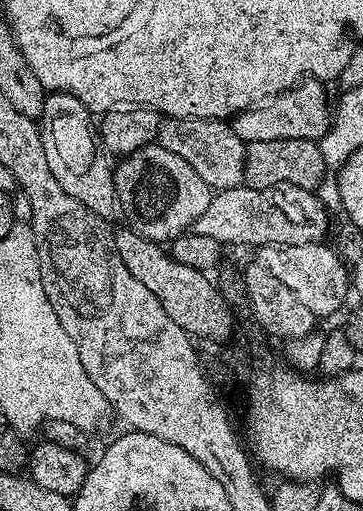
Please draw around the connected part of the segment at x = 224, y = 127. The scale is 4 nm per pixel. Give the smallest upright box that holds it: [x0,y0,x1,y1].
[159,118,246,191]

